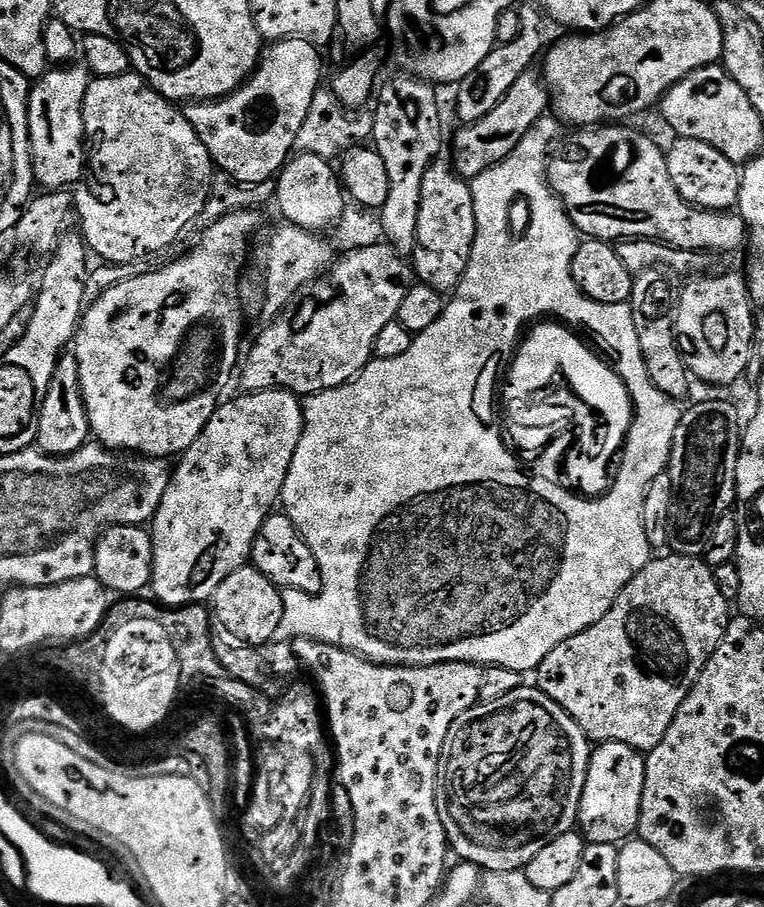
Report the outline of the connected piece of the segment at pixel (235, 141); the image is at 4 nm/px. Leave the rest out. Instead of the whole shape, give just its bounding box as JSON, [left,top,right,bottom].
[183,40,322,183]

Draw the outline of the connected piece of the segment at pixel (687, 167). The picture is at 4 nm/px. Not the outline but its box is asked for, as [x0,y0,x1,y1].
[666,138,741,211]

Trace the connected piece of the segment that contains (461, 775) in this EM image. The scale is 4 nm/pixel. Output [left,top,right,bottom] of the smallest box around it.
[436,686,590,872]

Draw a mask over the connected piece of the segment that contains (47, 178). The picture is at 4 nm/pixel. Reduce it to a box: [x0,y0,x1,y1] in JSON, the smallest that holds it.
[28,66,90,190]

